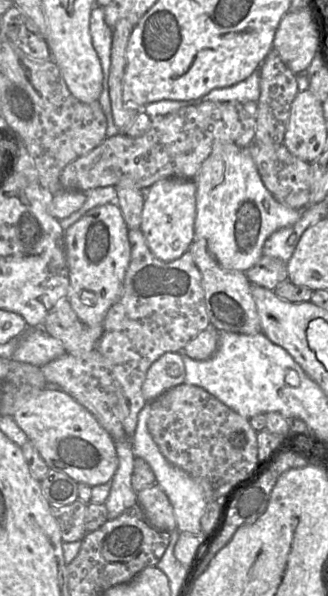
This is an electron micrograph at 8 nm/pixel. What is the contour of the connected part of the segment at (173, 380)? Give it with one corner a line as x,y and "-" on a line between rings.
167,352
150,366
142,385
142,394
151,402
167,390
184,383
185,366
181,352

